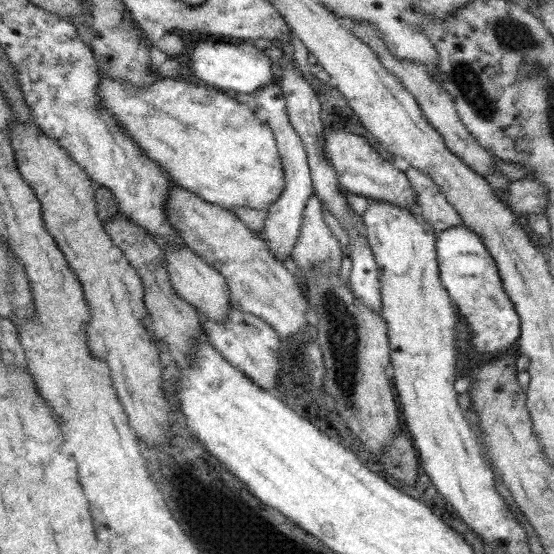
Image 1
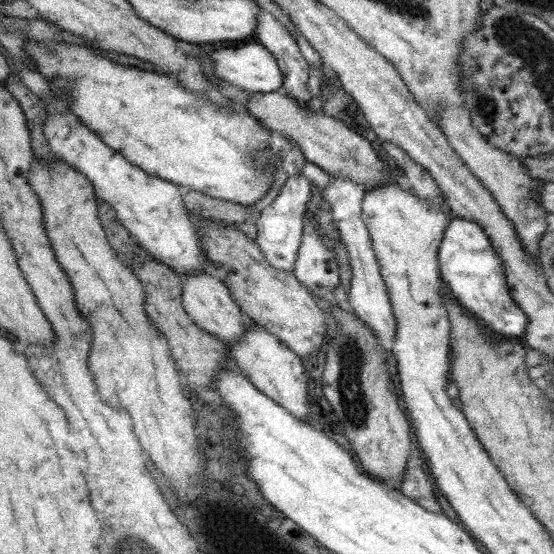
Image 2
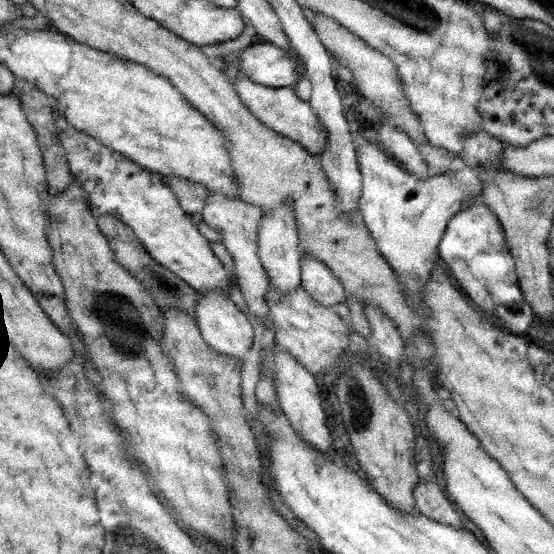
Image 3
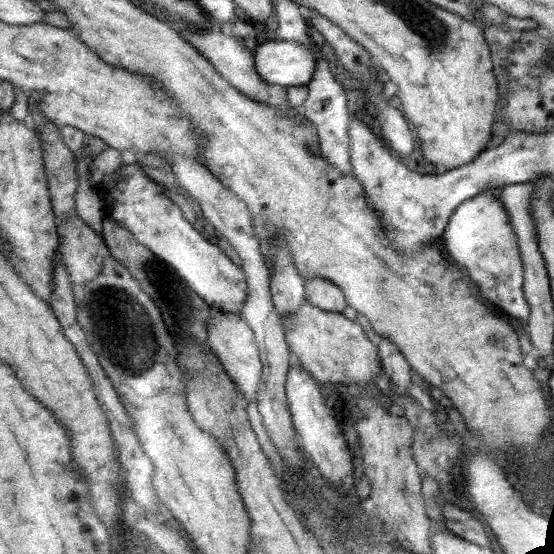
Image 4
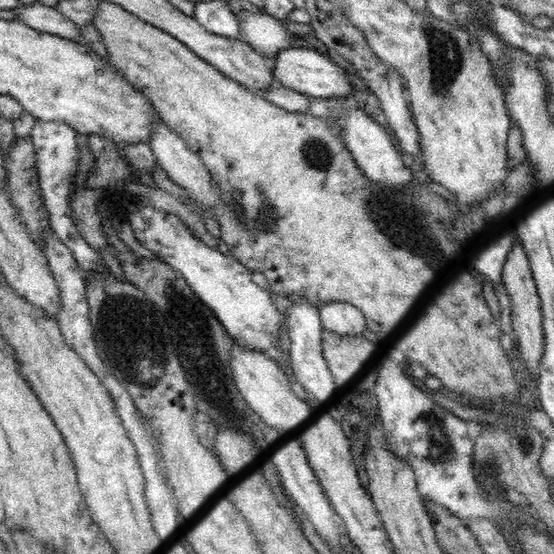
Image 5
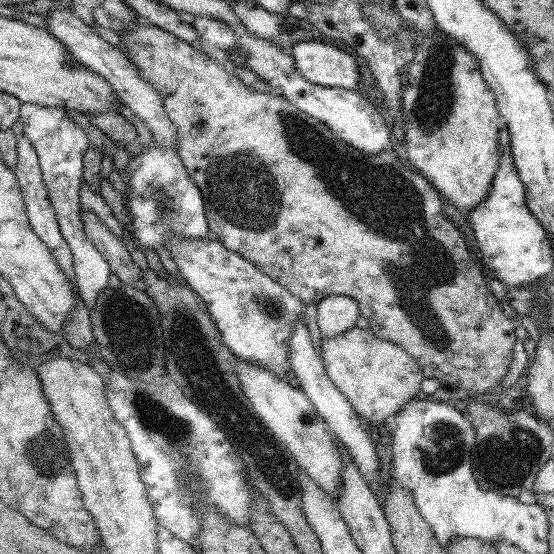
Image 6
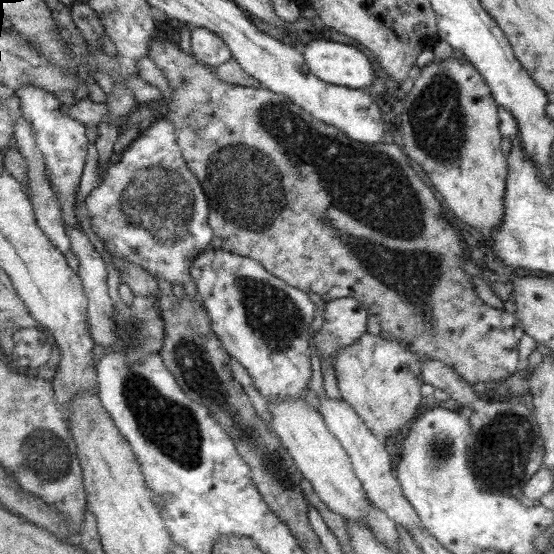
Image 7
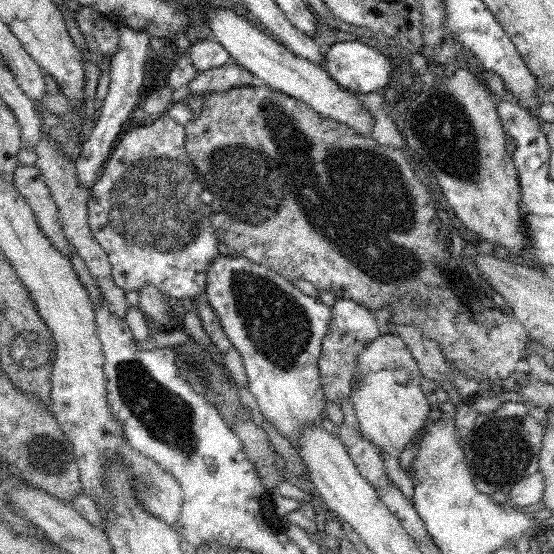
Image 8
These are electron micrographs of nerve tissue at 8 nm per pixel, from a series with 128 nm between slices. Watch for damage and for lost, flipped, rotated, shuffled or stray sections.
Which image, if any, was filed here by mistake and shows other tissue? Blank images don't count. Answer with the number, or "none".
none

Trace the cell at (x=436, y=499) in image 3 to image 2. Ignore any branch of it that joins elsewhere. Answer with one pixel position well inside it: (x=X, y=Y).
(x=416, y=487)

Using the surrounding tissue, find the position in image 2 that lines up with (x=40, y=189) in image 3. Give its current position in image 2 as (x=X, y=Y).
(x=40, y=189)

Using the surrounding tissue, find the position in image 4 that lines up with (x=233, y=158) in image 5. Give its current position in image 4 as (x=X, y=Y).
(x=224, y=148)

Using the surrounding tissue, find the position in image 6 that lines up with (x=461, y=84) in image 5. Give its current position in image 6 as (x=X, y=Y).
(x=454, y=76)

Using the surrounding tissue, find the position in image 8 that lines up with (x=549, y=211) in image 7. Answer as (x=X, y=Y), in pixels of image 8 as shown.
(x=549, y=211)

